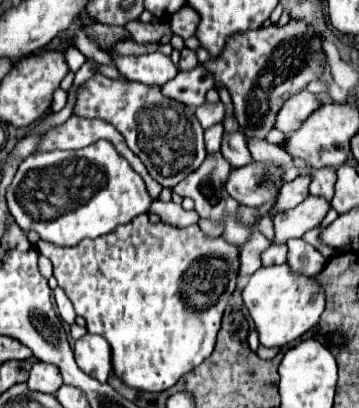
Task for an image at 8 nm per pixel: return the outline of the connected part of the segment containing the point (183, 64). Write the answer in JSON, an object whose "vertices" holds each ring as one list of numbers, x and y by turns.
{"vertices":[[183,48,181,50,181,60,179,60,179,70,193,70,197,66,197,56,193,50,189,48]]}

